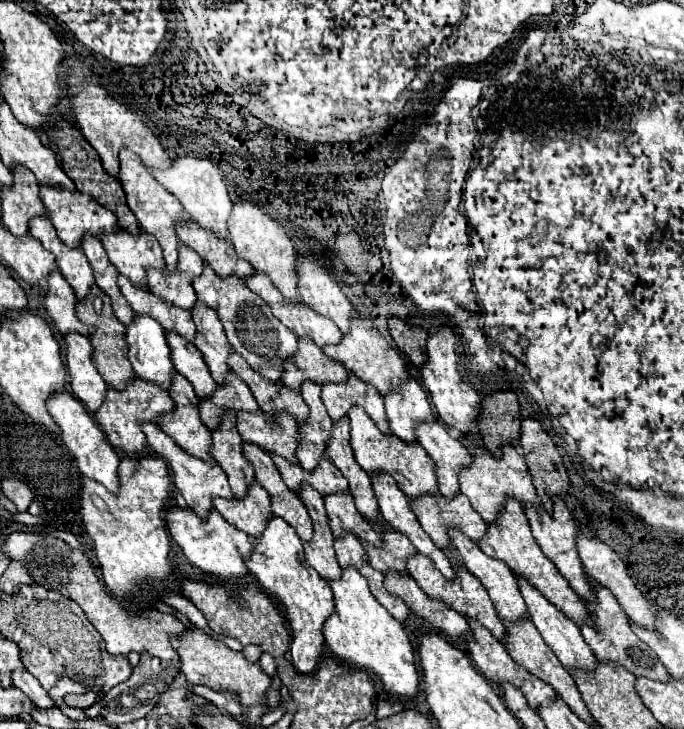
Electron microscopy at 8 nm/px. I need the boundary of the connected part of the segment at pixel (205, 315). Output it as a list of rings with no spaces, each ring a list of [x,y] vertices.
[[[198,302],[196,312],[192,312],[192,320],[198,328],[196,348],[204,354],[204,360],[206,360],[216,384],[226,384],[226,376],[230,374],[228,358],[232,354],[230,352],[232,346],[226,340],[218,314],[212,308]]]

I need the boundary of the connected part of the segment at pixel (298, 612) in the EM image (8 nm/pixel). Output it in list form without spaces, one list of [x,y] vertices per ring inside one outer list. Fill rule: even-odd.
[[[274,516],[268,522],[264,534],[254,540],[254,552],[246,560],[246,566],[256,576],[258,584],[284,606],[286,618],[292,628],[290,652],[292,652],[292,662],[296,670],[300,670],[302,674],[314,672],[316,662],[320,662],[324,656],[322,628],[324,628],[324,622],[334,612],[334,596],[328,582],[324,582],[316,574],[316,570],[306,564],[304,546],[296,530],[290,524],[286,524],[282,518]]]

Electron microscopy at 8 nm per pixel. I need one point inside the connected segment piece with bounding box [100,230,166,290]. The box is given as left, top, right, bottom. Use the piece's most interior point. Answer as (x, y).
(132, 255)

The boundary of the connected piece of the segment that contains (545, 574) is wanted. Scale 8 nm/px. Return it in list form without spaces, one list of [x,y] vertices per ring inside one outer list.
[[[512,500],[512,504],[504,504],[504,512],[500,514],[500,520],[496,520],[496,524],[488,526],[488,532],[480,540],[478,546],[482,548],[484,554],[506,562],[508,568],[516,576],[524,576],[542,596],[546,596],[546,600],[550,600],[570,620],[594,624],[594,620],[592,620],[586,604],[576,596],[576,592],[570,588],[570,584],[566,582],[566,578],[556,570],[556,566],[542,554],[536,538],[530,532],[530,524],[528,524],[528,518],[524,514],[524,508],[520,508],[520,504],[516,504],[516,500]]]

